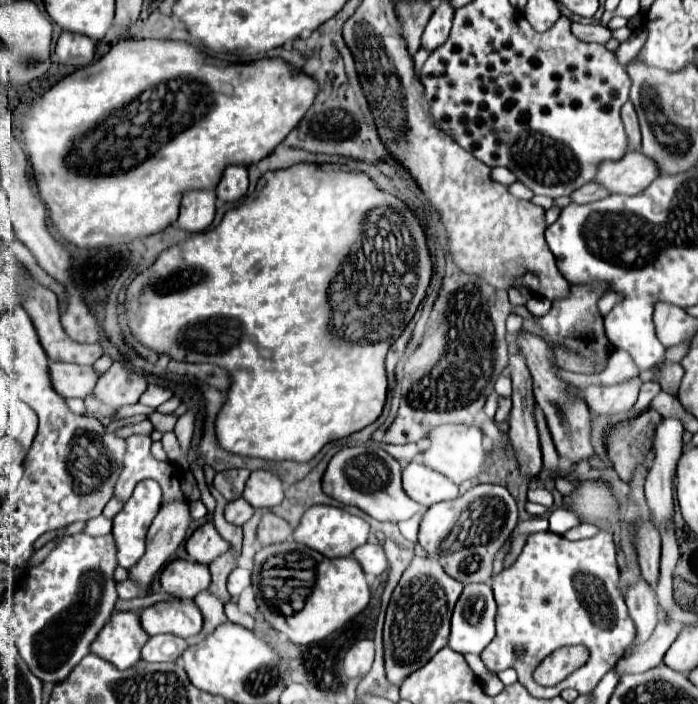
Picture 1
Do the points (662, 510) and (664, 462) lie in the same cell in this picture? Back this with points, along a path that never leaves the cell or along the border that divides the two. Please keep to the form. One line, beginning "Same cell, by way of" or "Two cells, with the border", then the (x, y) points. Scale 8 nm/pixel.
Same cell, by way of (664, 502)

